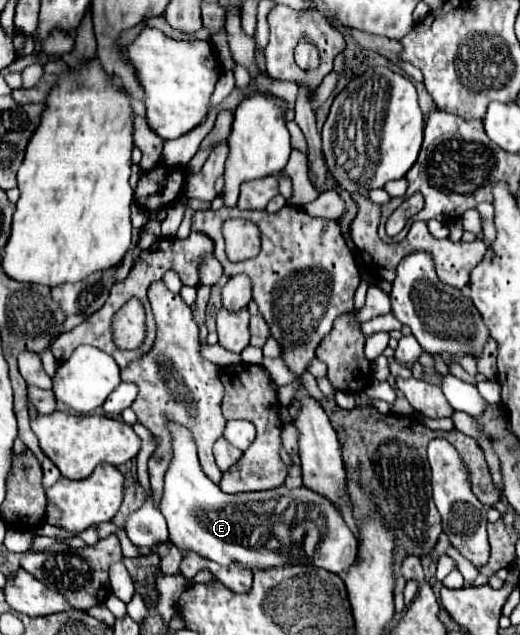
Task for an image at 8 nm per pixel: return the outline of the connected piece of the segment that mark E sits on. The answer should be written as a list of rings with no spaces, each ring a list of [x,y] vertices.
[[[169,424],[169,432],[173,438],[173,456],[169,468],[165,472],[163,496],[159,502],[159,510],[169,526],[169,540],[179,548],[183,556],[195,552],[203,558],[209,558],[221,566],[229,566],[231,562],[239,562],[245,568],[273,568],[273,566],[289,566],[289,564],[305,564],[325,568],[333,574],[345,572],[357,558],[357,540],[353,532],[347,528],[337,508],[317,492],[309,488],[289,490],[287,486],[279,486],[275,490],[263,492],[241,492],[241,494],[225,494],[217,484],[213,484],[199,466],[197,448],[191,432],[181,424]]]

